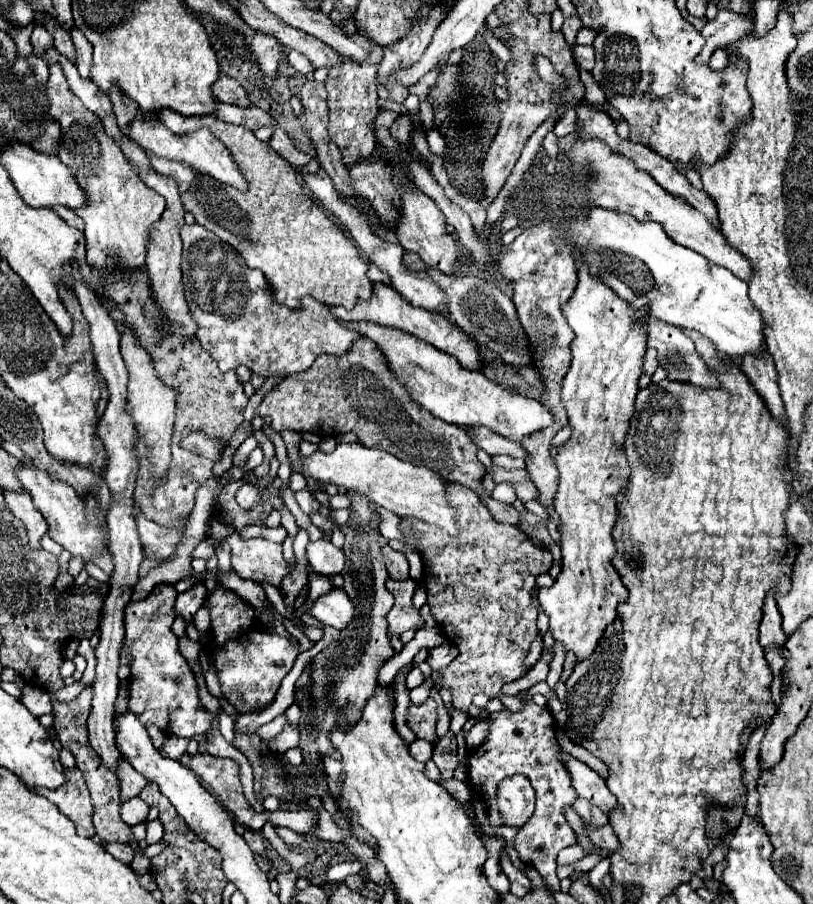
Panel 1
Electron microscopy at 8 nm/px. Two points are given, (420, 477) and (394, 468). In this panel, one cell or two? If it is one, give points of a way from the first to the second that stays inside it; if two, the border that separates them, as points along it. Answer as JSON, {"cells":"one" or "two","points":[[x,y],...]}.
{"cells":"one","points":[[408,471]]}

